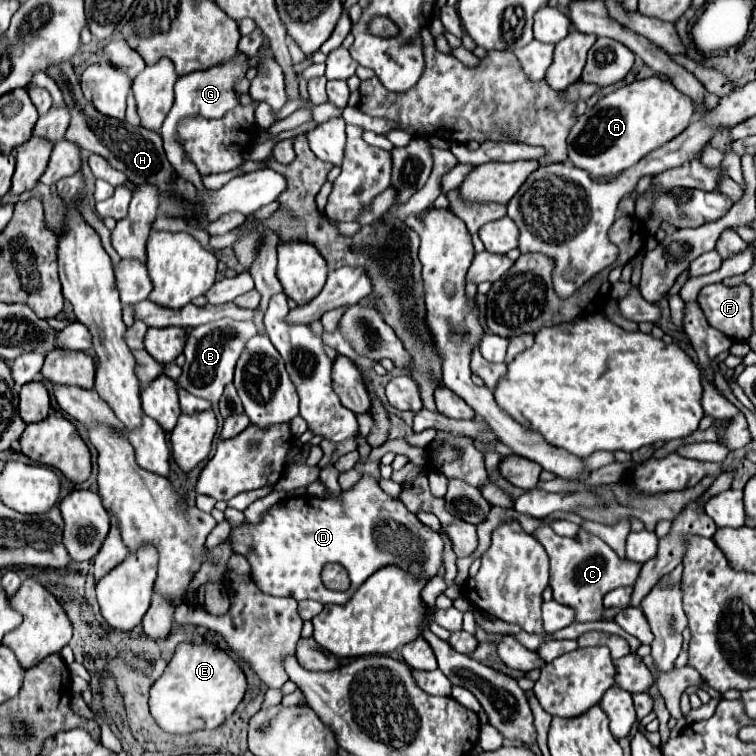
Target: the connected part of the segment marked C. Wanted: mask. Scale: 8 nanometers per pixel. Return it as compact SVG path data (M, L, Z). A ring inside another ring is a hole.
M541 527L533 533L533 537L545 547L551 559L549 585L553 589L553 599L575 611L575 623L601 621L605 593L617 587L633 587L643 567L639 563L619 559L605 541L585 529L581 529L577 537L559 537L551 527Z

